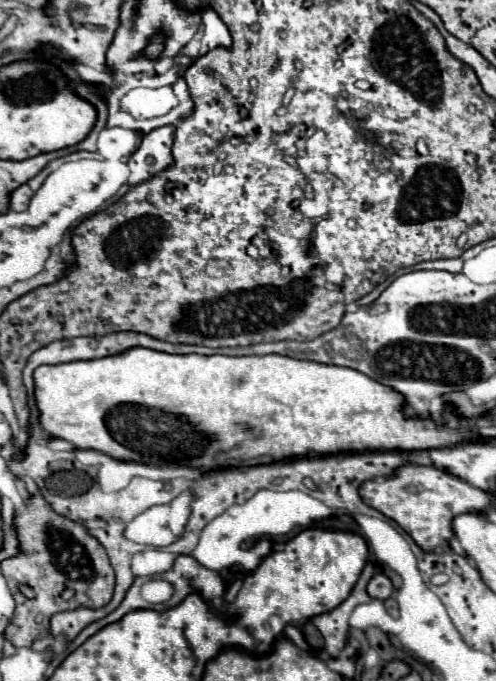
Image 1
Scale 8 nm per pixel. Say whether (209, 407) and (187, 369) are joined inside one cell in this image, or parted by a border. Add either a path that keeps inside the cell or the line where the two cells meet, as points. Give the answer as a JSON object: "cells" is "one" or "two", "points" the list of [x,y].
{"cells":"one","points":[[209,392]]}

